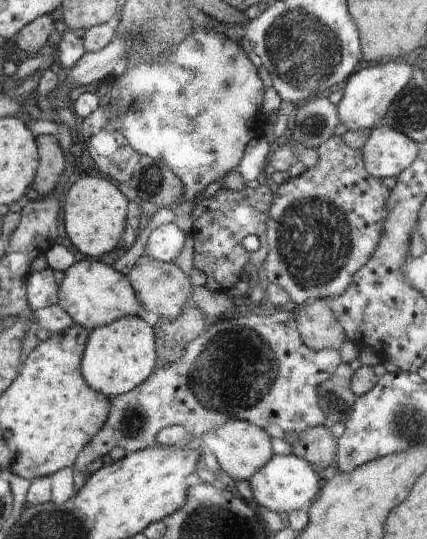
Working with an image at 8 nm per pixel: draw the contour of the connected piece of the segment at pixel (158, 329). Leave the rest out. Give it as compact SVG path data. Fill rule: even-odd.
M192 301L182 310L180 318L176 320L159 318L159 320L154 326L156 369L180 360L186 345L207 327L209 321L203 311Z

